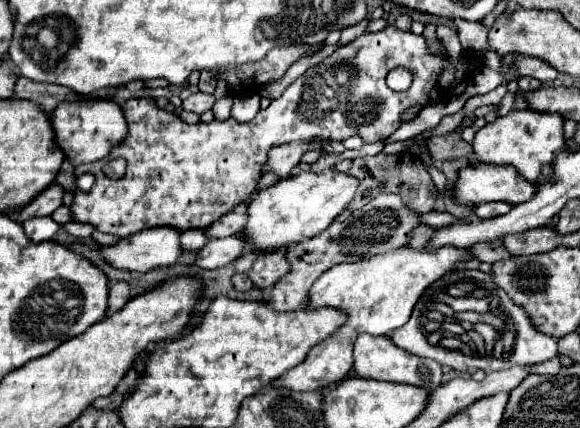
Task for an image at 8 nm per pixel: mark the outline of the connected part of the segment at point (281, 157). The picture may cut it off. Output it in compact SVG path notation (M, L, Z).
M292 142L282 146L272 146L264 162L264 170L276 174L278 178L290 176L292 168L300 162L302 154L308 150L320 150L320 142Z

